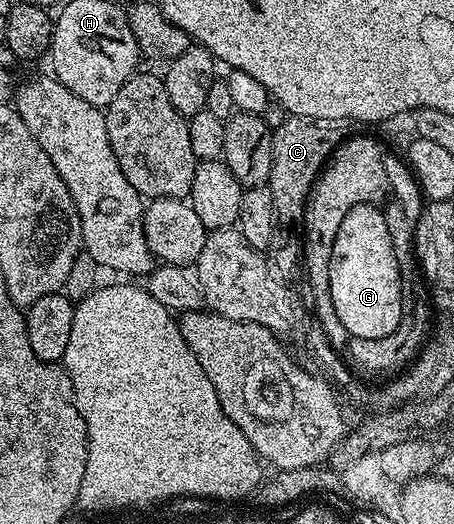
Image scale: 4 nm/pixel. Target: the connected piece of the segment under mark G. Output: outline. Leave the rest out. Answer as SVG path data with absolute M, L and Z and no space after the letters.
M353 202L344 209L331 246L331 258L327 261L331 302L334 303L335 314L343 322L348 335L355 339L377 339L388 335L397 327L402 314L399 266L387 230L386 213L377 208L380 207L373 202Z

